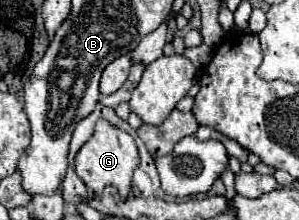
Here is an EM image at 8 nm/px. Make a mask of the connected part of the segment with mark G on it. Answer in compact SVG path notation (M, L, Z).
M100 119L96 123L94 135L82 145L82 149L76 155L76 173L84 181L84 185L90 191L94 191L96 195L100 195L104 191L104 187L112 185L118 189L120 197L128 197L132 173L138 167L138 163L140 163L140 159L138 159L138 149L136 149L134 139L126 131Z

